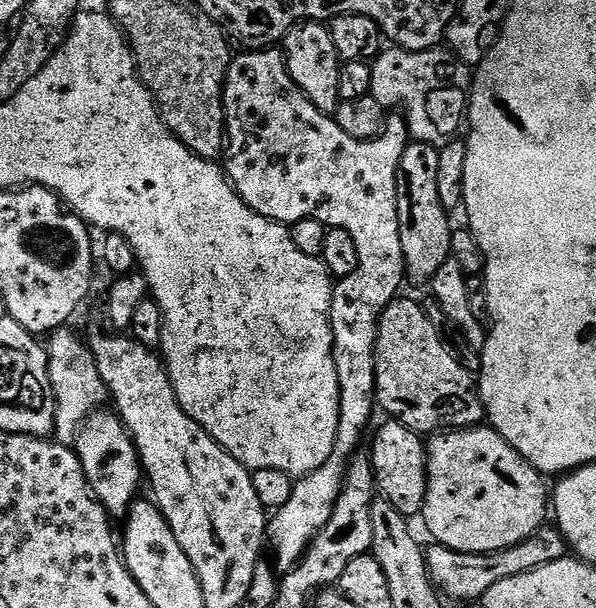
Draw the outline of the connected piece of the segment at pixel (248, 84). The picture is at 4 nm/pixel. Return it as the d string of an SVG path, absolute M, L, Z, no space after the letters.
M269 47L255 51L244 51L233 56L228 69L228 80L224 82L224 119L226 122L226 152L222 168L229 181L236 188L236 194L258 215L271 221L278 221L289 227L302 217L321 221L328 229L350 231L354 243L358 243L358 267L354 275L339 278L332 290L332 338L334 339L334 361L338 371L340 387L340 415L338 435L334 451L318 471L308 473L293 484L292 494L281 509L271 514L266 530L270 538L270 549L276 552L274 565L281 574L286 574L300 564L310 543L326 527L332 508L338 503L338 495L348 475L348 462L357 456L360 440L372 421L372 412L377 412L376 399L376 340L380 330L380 316L390 302L401 296L400 289L406 282L402 235L398 223L398 179L400 160L410 144L408 124L403 116L387 118L384 132L369 141L354 139L338 127L335 116L318 111L314 103L290 79L279 48Z

